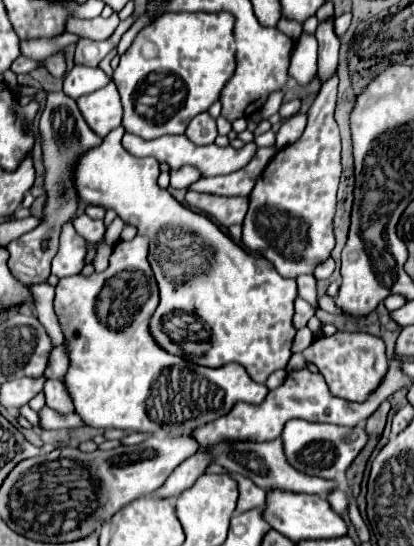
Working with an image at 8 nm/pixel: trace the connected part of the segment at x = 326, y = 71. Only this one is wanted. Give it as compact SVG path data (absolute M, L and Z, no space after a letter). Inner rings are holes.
M335 16L323 20L315 32L315 36L319 40L319 72L317 74L319 74L321 82L325 82L337 70L337 64L339 64L337 60L339 60L341 40L335 34L333 20L335 20Z

